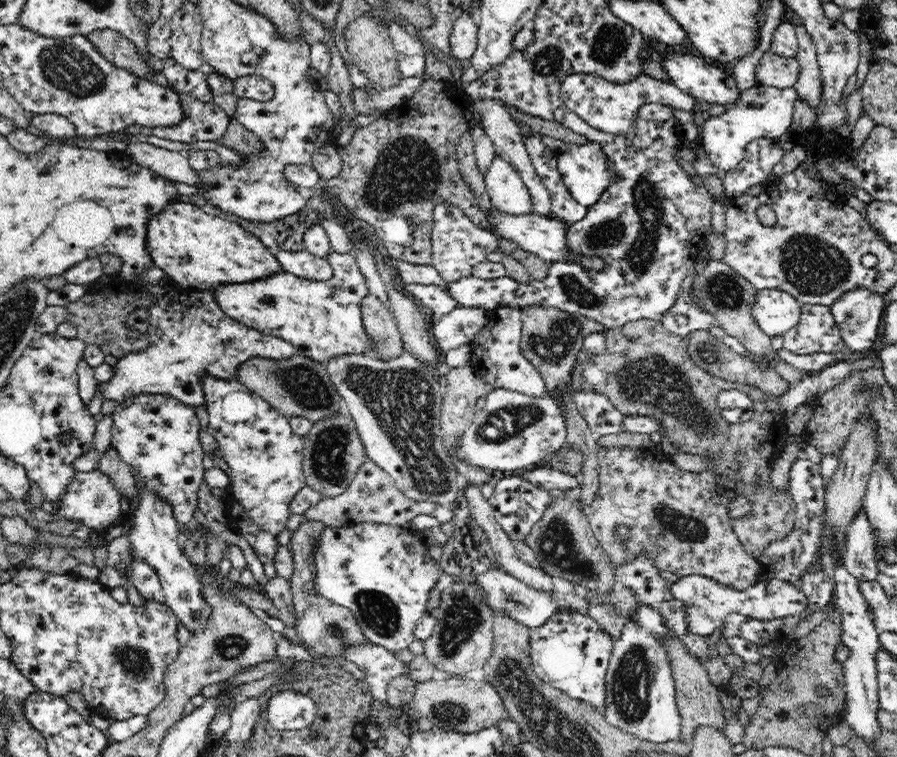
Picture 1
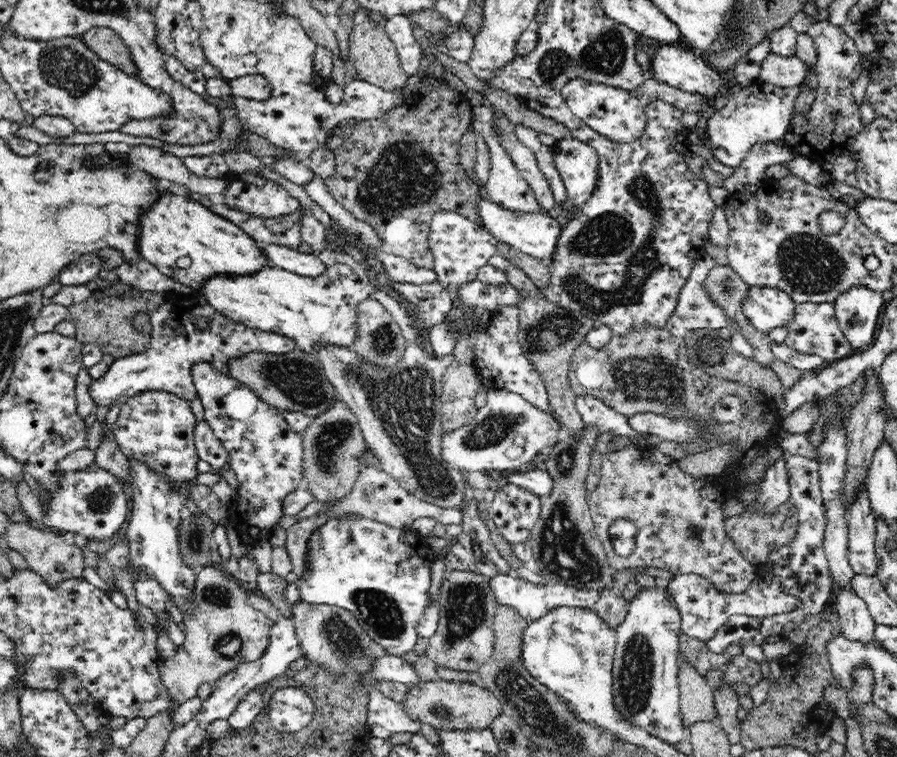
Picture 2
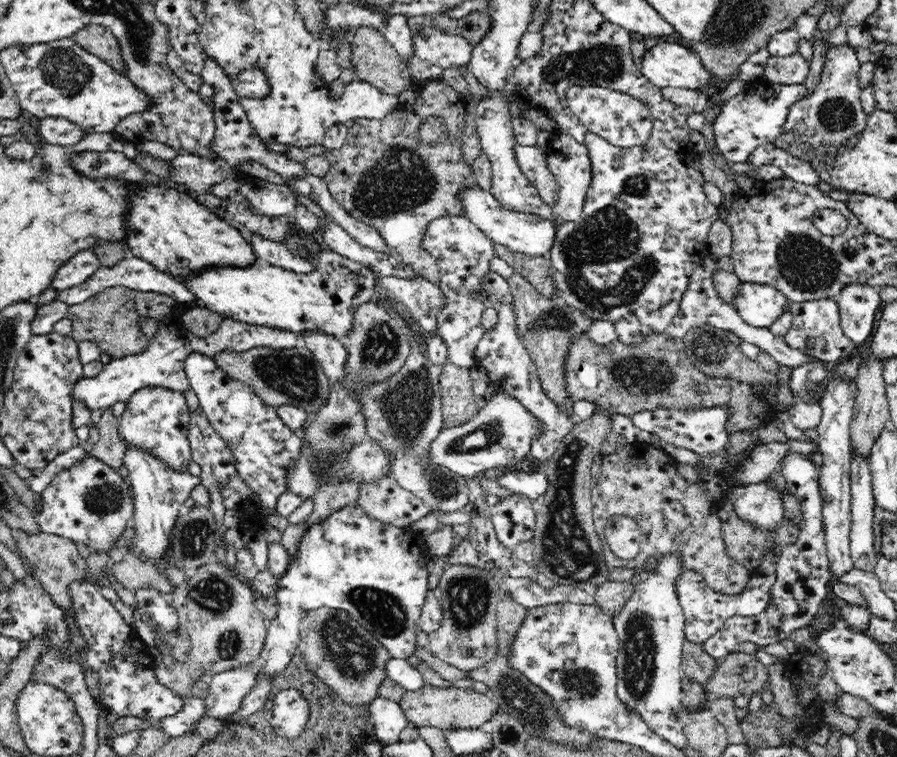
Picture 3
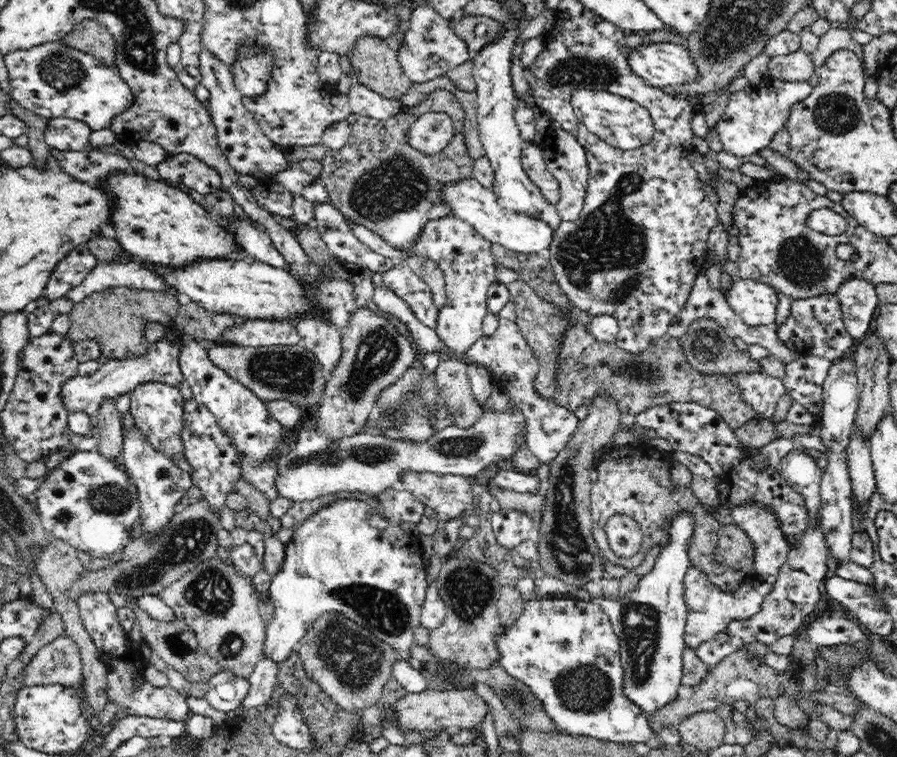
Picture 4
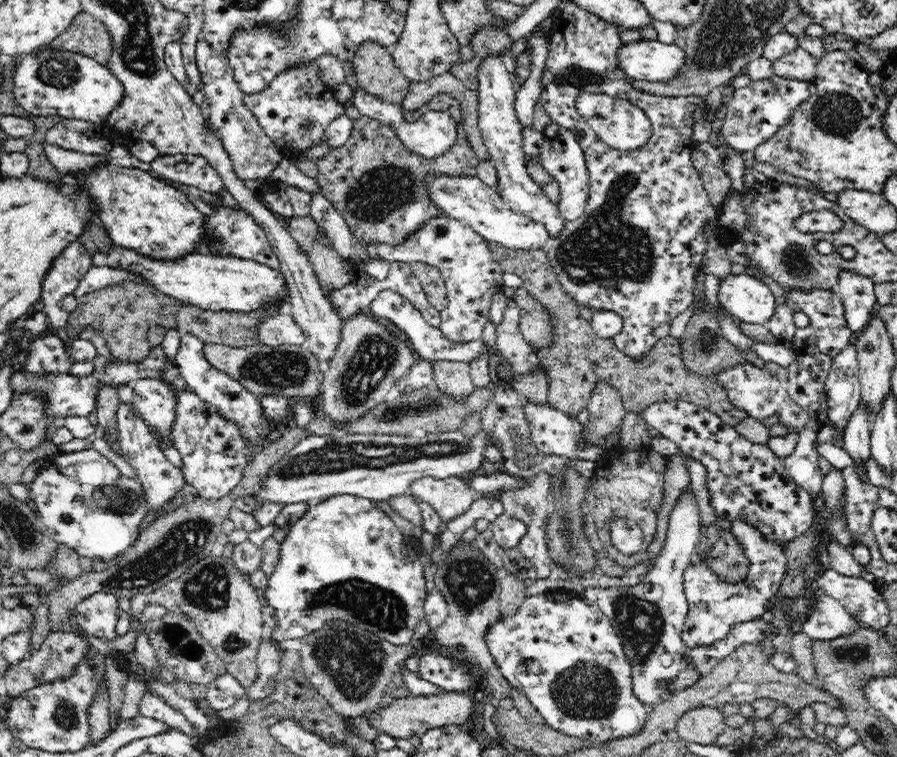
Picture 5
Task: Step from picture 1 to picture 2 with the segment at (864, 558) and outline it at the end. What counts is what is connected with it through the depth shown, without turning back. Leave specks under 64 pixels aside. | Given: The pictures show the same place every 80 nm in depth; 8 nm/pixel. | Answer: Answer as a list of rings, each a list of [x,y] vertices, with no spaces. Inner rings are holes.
[[[866,486],[857,494],[848,510],[848,559],[855,574],[876,575],[878,557],[875,553],[876,518],[871,514]]]

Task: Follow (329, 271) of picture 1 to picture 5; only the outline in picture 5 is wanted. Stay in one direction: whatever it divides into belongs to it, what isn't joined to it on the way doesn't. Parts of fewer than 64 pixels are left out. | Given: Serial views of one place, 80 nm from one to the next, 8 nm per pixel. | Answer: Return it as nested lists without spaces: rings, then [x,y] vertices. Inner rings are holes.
[[[236,205],[236,208],[223,208],[222,206],[212,206],[212,214],[206,216],[206,228],[209,228],[210,235],[214,235],[214,239],[219,240],[213,244],[213,252],[215,255],[228,255],[229,257],[244,258],[250,261],[264,264],[274,269],[280,269],[280,260],[277,254],[273,252],[266,232],[254,221],[254,218],[247,214],[242,208]]]

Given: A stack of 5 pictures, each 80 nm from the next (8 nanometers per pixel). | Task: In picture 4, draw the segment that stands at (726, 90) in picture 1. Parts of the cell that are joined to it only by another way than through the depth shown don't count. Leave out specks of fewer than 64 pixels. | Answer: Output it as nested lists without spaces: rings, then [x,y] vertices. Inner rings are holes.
[[[672,42],[643,44],[630,49],[628,61],[635,78],[654,87],[693,84],[700,78],[693,55]]]

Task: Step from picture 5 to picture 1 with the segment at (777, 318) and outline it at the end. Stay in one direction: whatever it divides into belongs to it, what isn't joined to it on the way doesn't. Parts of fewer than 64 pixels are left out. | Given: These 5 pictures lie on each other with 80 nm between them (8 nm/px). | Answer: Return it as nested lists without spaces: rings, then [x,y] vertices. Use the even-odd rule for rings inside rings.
[[[801,305],[801,317],[796,326],[784,334],[784,349],[796,355],[846,352],[830,307]]]

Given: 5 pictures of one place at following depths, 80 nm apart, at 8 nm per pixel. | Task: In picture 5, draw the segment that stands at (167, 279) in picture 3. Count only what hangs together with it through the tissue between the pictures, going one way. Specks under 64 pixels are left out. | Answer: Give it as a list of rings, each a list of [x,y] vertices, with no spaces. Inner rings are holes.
[[[92,266],[89,272],[86,272],[86,275],[82,278],[82,281],[78,284],[76,290],[74,290],[73,295],[80,298],[95,290],[102,290],[102,288],[106,288],[107,286],[118,285],[120,282],[126,282],[126,280],[148,284],[148,281],[142,279],[140,275],[134,275],[120,268]]]

